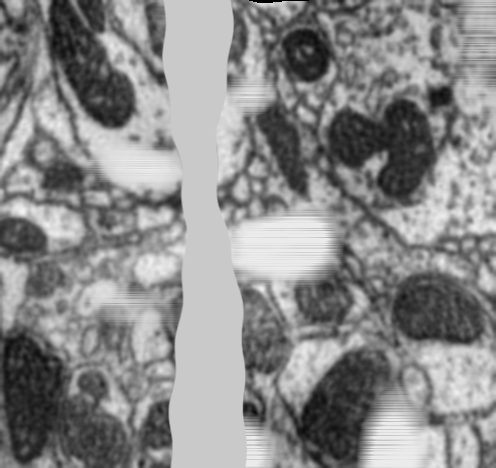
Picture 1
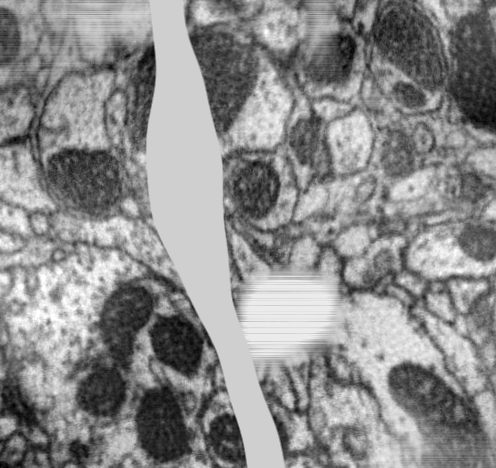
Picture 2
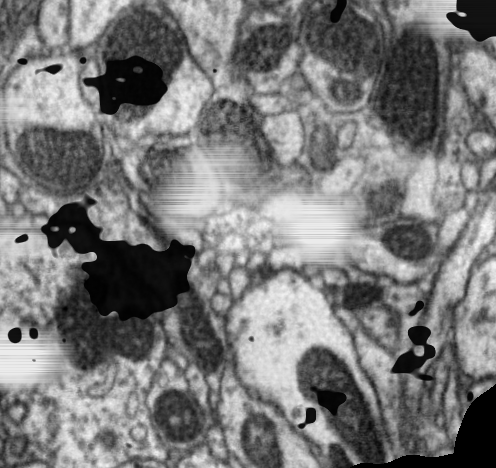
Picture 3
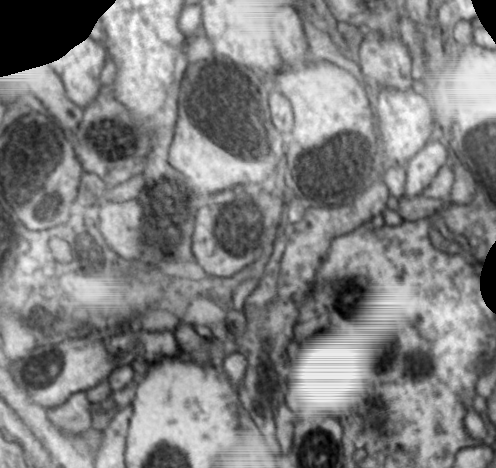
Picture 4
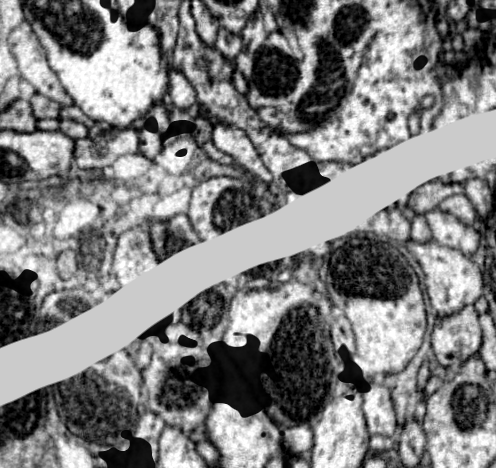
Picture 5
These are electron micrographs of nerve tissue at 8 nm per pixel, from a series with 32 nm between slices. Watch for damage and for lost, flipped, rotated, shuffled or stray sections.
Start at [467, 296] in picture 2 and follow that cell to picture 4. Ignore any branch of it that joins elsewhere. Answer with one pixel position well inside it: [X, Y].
[74, 418]

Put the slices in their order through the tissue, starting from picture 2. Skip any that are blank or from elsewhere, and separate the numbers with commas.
2, 5, 4, 1, 3

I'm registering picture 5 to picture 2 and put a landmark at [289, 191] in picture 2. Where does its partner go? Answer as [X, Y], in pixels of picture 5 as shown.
[196, 215]

